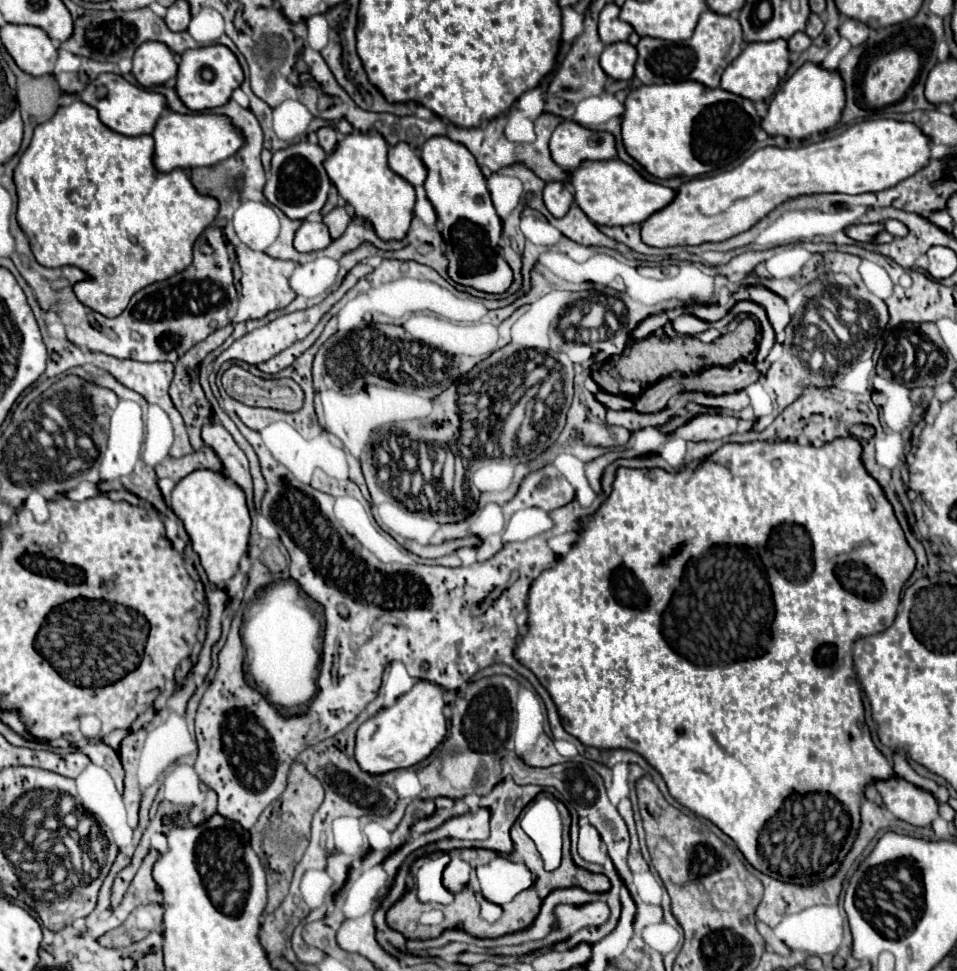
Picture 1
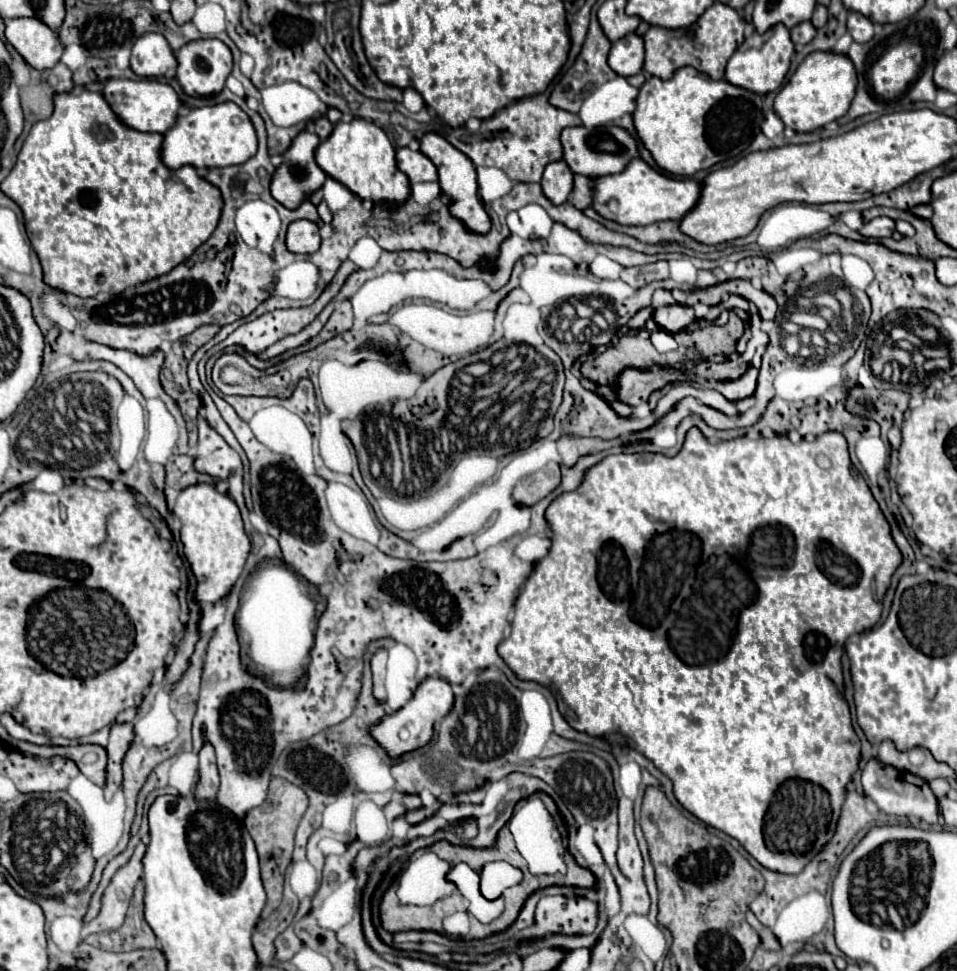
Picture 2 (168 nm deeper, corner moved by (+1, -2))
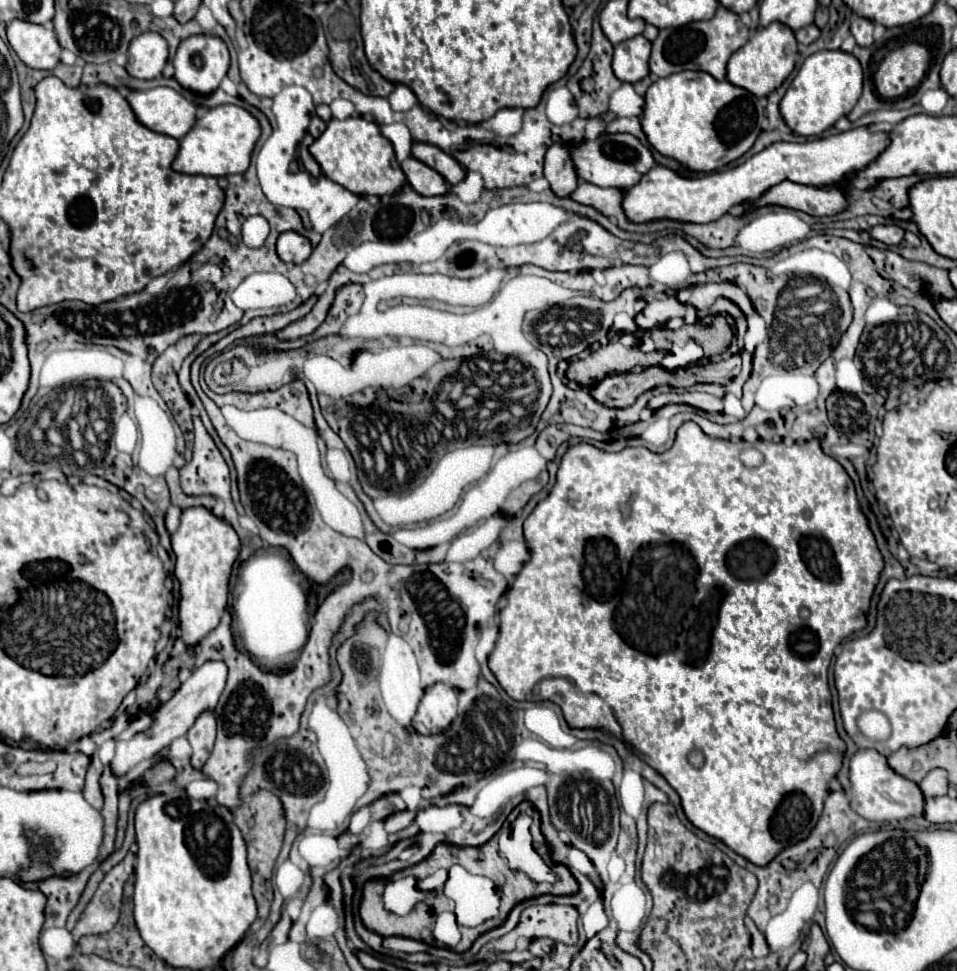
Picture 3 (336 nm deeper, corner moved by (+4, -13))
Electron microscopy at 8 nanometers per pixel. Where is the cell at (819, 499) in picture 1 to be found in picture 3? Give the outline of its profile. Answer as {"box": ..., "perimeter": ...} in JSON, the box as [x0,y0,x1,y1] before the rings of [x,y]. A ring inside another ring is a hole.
{"box":[488,421,884,867],"perimeter":[[[692,421],[678,429],[676,441],[666,453],[652,453],[642,447],[628,447],[620,453],[604,453],[586,443],[570,447],[562,459],[558,479],[550,495],[540,501],[524,521],[524,537],[532,557],[524,563],[522,571],[510,585],[508,605],[500,613],[500,637],[488,665],[512,699],[546,699],[560,705],[570,729],[590,727],[588,715],[594,715],[594,695],[598,695],[620,723],[624,741],[634,751],[642,753],[640,757],[680,795],[688,821],[706,835],[720,839],[750,863],[766,867],[786,847],[804,841],[812,833],[824,811],[828,783],[842,769],[842,753],[846,751],[846,745],[834,723],[828,691],[828,667],[834,649],[846,637],[868,625],[866,617],[870,599],[884,569],[884,559],[876,545],[874,533],[870,531],[868,519],[860,511],[852,479],[836,459],[822,451],[822,443],[818,439],[790,447],[760,439],[754,447],[764,453],[764,463],[760,467],[746,467],[740,461],[744,443],[710,439]],[[802,613],[806,613],[806,617],[802,617]],[[788,727],[792,727],[792,735],[788,735]],[[694,749],[702,751],[706,757],[706,763],[698,769],[688,761],[688,755]],[[822,751],[838,755],[814,757]]]}

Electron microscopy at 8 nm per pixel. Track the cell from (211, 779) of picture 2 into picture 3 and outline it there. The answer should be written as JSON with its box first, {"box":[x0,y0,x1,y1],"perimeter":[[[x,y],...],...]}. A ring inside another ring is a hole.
{"box":[188,711,216,769],"perimeter":[[[206,711],[196,719],[192,729],[188,731],[194,769],[202,769],[204,763],[208,761],[212,747],[214,747],[214,737],[216,737],[216,719],[214,719],[212,711]]]}

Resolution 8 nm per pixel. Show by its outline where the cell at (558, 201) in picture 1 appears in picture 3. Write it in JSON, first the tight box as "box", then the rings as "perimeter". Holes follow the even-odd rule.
{"box":[544,145,578,197],"perimeter":[[[552,145],[544,161],[544,177],[556,197],[570,197],[578,187],[578,177],[568,161],[568,145]]]}

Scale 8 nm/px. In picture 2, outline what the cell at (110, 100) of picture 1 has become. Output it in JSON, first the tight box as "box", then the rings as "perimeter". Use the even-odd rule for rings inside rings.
{"box":[103,78,181,134],"perimeter":[[[113,78],[107,80],[103,94],[113,108],[113,112],[131,128],[141,132],[161,132],[165,134],[177,118],[177,110],[181,100],[177,92],[169,84],[161,84],[157,80],[127,80],[127,78]]]}

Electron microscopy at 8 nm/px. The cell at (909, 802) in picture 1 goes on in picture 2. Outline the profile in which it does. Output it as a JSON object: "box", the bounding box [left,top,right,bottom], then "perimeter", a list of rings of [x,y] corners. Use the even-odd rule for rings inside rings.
{"box":[861,758,939,824],"perimeter":[[[869,758],[867,764],[861,770],[861,784],[863,792],[883,810],[885,814],[897,814],[897,816],[915,816],[919,820],[925,820],[929,824],[937,824],[939,806],[937,798],[931,792],[929,784],[923,782],[923,778],[907,774],[905,770],[897,770],[893,766],[883,766],[877,758]]]}

